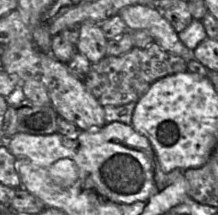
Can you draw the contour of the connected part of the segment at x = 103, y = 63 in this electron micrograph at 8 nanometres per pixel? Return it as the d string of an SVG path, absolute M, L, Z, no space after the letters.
M153 42L146 48L133 47L123 55L105 56L99 62L91 64L84 85L102 106L120 106L137 102L155 81L186 71L187 62L182 57Z

